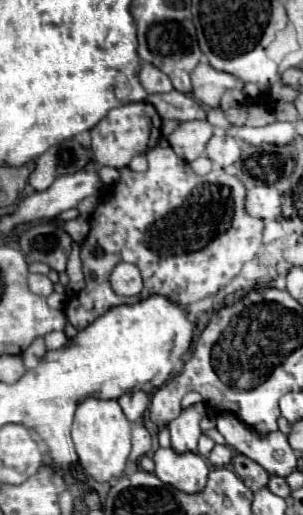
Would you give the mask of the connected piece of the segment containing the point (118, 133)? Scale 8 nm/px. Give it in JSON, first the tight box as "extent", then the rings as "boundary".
{"extent":[91,102,161,168],"boundary":[[[133,102],[113,108],[93,130],[91,130],[91,152],[99,166],[115,166],[123,168],[131,162],[135,154],[147,152],[147,138],[149,150],[155,148],[161,140],[161,118],[153,104],[149,104],[149,128],[147,128],[147,102]]]}

